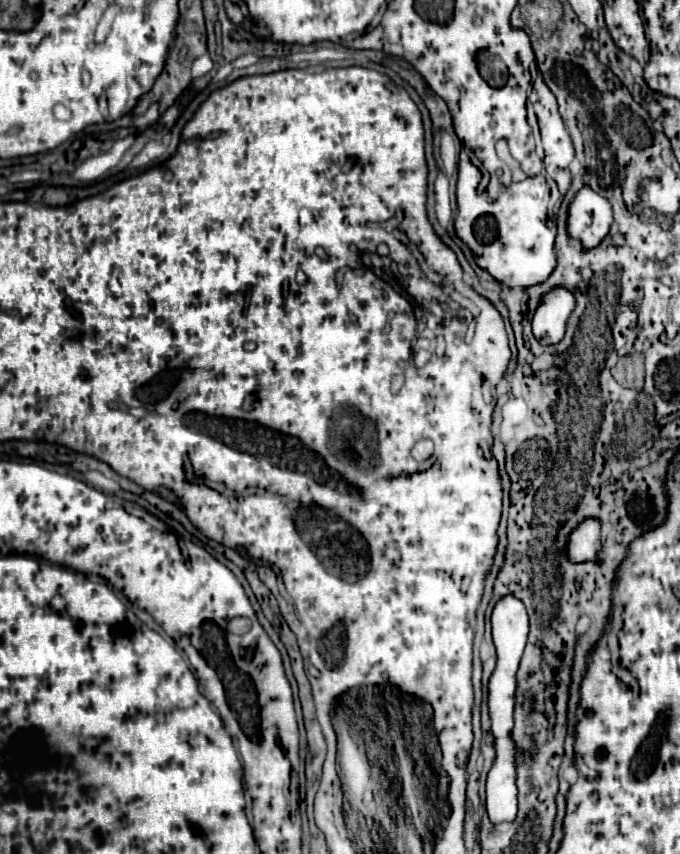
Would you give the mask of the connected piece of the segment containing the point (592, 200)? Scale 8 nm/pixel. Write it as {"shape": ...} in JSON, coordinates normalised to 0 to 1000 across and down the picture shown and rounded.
{"shape":[[[859,218],[838,239],[835,272],[850,279],[859,290],[874,290],[894,274],[900,262],[900,241],[891,232]]]}

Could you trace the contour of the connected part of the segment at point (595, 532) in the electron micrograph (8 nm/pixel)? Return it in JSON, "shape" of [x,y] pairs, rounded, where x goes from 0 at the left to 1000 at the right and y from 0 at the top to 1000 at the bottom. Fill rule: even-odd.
{"shape":[[[856,609],[832,632],[832,646],[835,656],[844,660],[859,656],[874,656],[874,646],[882,644],[882,621],[879,609]]]}

